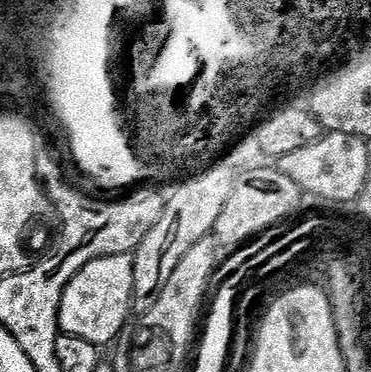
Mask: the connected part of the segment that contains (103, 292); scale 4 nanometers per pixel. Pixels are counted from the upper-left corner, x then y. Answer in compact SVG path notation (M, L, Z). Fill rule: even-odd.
M130 255L106 256L89 262L65 286L65 294L59 307L59 327L62 335L73 338L85 338L85 342L93 342L100 346L114 345L123 327L127 324L127 315L132 315L135 298L135 262Z

